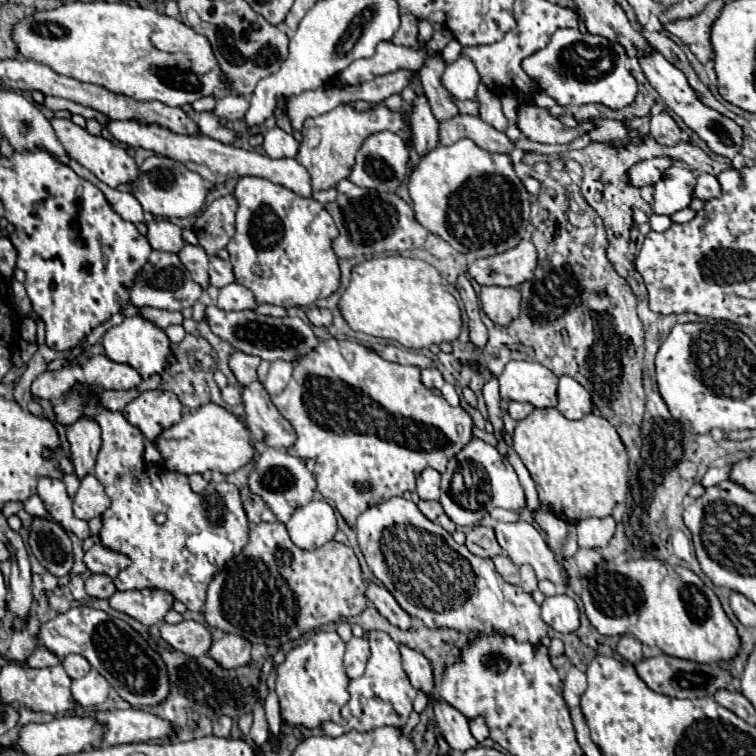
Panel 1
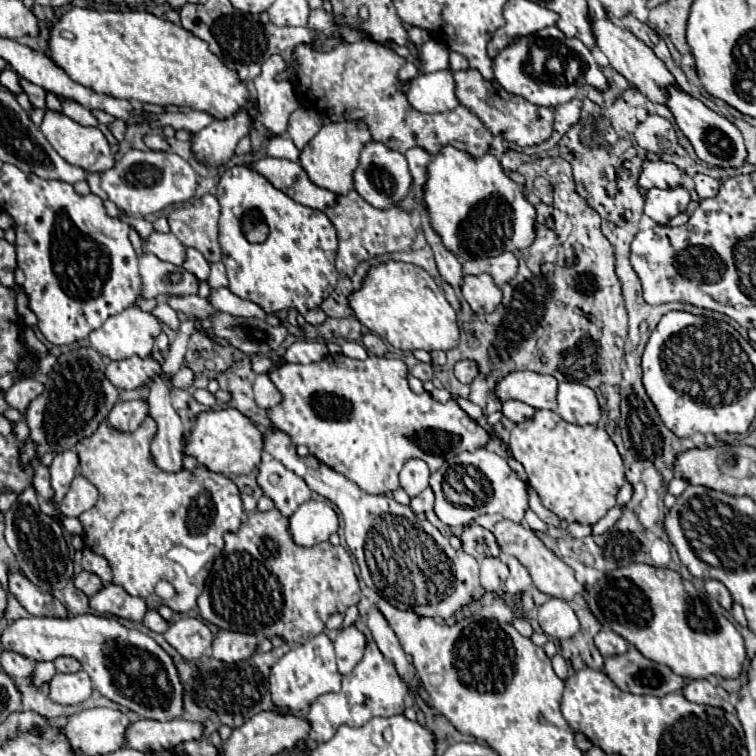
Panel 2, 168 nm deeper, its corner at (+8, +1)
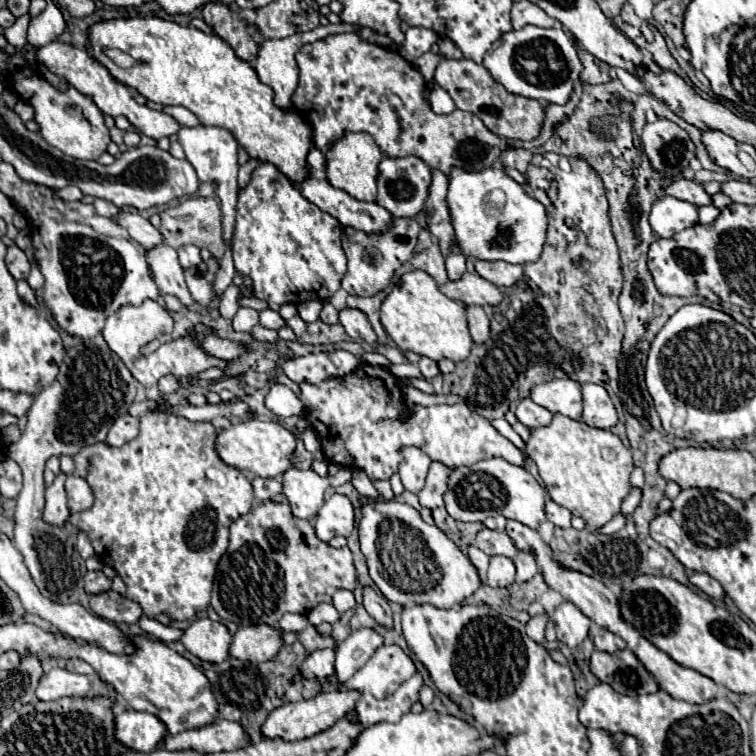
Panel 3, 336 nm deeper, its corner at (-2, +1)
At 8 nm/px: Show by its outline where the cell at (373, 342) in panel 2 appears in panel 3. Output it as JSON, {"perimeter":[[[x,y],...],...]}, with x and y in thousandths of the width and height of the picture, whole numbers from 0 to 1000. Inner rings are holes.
{"perimeter":[[[474,407],[450,410],[450,429],[455,431],[455,437],[463,447],[479,447],[481,452],[497,458],[497,442],[495,442],[492,431],[487,429],[487,421],[479,410],[474,410]]]}

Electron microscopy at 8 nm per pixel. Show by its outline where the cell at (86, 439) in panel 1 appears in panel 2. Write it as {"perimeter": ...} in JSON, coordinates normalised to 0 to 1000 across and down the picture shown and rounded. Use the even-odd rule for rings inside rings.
{"perimeter":[[[98,593],[93,595],[85,595],[85,598],[77,598],[71,603],[71,611],[66,616],[66,624],[69,624],[69,643],[74,648],[69,664],[71,667],[79,667],[79,661],[85,659],[87,648],[93,646],[93,638],[98,635],[101,624],[106,619],[106,606],[101,601]]]}

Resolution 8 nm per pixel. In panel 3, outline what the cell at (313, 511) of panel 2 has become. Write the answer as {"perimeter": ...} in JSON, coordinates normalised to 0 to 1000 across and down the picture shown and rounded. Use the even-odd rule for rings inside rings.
{"perimeter":[[[439,653],[415,685],[418,709],[434,717],[442,709],[460,712],[468,701],[468,669],[460,656]]]}

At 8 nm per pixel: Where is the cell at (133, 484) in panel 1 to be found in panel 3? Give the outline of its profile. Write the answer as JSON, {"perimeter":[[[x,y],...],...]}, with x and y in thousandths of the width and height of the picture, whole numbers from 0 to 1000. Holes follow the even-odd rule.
{"perimeter":[[[196,545],[185,553],[185,574],[177,582],[172,582],[169,587],[164,587],[161,593],[146,593],[143,587],[130,585],[130,587],[114,590],[111,595],[106,595],[98,603],[98,611],[101,611],[98,627],[116,635],[116,640],[124,651],[124,667],[116,675],[98,677],[93,683],[93,693],[101,696],[103,701],[114,704],[124,725],[138,725],[138,746],[148,749],[156,757],[156,762],[164,767],[164,772],[169,778],[167,788],[175,796],[183,796],[190,815],[196,815],[196,817],[206,817],[209,812],[222,812],[228,820],[243,823],[243,820],[257,820],[265,810],[270,810],[275,804],[286,749],[288,749],[291,735],[302,725],[302,698],[315,683],[328,680],[328,675],[333,672],[333,661],[336,661],[333,640],[331,640],[331,635],[323,624],[317,624],[315,619],[307,619],[299,611],[294,611],[294,606],[286,598],[286,574],[288,574],[288,569],[283,566],[280,558],[251,558],[251,556],[243,556],[243,553],[225,550],[225,548]]]}

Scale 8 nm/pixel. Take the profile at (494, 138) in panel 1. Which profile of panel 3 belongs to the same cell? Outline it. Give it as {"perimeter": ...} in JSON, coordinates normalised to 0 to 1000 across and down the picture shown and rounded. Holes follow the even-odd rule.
{"perimeter":[[[444,45],[402,58],[392,69],[392,82],[397,87],[397,111],[386,124],[386,140],[405,153],[415,172],[415,190],[423,201],[437,198],[437,193],[452,183],[455,175],[487,175],[495,180],[505,206],[534,209],[553,206],[569,222],[595,230],[598,220],[616,222],[619,228],[632,228],[648,222],[659,214],[661,206],[661,183],[651,177],[632,153],[624,148],[601,146],[598,151],[574,151],[563,130],[563,106],[561,101],[534,79],[524,66],[511,66],[500,58],[479,53],[474,45]]]}

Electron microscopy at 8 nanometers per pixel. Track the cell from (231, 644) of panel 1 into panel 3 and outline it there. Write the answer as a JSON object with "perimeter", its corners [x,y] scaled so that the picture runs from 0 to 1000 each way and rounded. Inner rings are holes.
{"perimeter":[[[341,825],[341,828],[317,831],[310,839],[304,865],[315,873],[344,878],[365,870],[370,857],[373,857],[373,833]]]}

